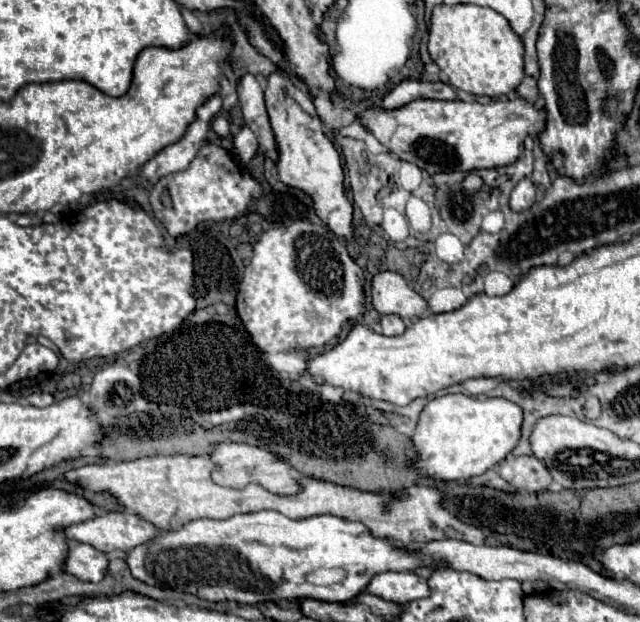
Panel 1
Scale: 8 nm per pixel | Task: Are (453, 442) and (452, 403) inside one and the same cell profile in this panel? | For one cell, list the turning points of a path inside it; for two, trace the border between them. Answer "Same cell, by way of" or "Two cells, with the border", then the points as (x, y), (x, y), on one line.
Same cell, by way of (445, 422)

